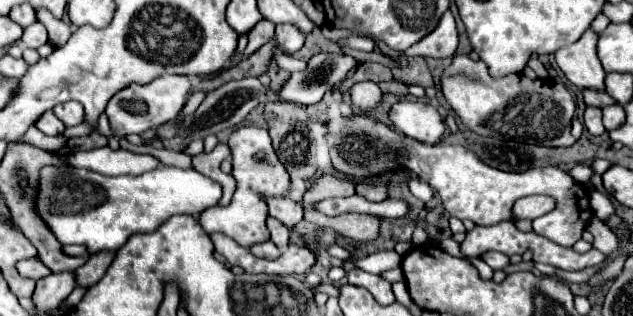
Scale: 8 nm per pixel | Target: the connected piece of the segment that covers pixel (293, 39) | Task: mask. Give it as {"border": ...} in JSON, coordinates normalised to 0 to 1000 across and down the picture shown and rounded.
{"border":[[[439,76],[433,127],[452,171],[464,171],[480,146],[480,108],[461,76]]]}

